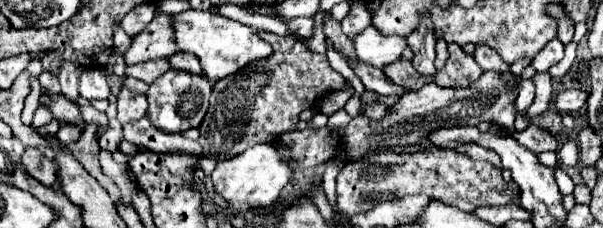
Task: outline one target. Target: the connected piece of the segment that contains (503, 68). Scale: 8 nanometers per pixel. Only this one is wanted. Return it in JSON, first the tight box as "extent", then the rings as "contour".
{"extent":[473,44,511,78],"contour":[[[479,44],[479,46],[475,46],[475,54],[473,54],[473,58],[475,58],[475,62],[481,66],[483,72],[487,72],[487,70],[499,70],[499,72],[503,72],[507,78],[511,76],[509,66],[501,60],[501,56],[499,56],[495,50],[489,48],[487,44]]]}

